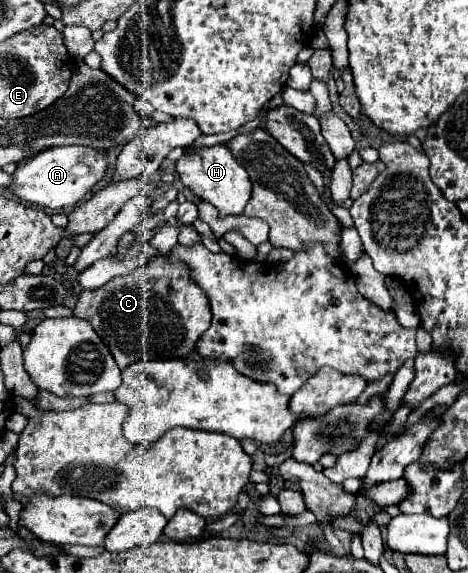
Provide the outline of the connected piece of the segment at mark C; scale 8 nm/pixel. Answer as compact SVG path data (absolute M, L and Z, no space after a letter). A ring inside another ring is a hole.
M153 260L153 262L149 262L147 266L143 266L143 268L139 268L139 270L135 270L135 272L131 272L131 274L127 274L127 276L117 276L115 280L111 280L111 282L107 282L103 288L97 288L97 290L93 290L93 292L81 292L81 296L79 296L79 302L77 302L77 306L73 308L73 312L75 312L75 316L79 316L79 318L83 318L83 320L87 320L93 328L95 328L95 332L103 338L103 342L109 346L109 350L111 350L111 354L113 354L113 358L115 358L115 362L117 362L117 366L119 368L125 368L127 364L133 364L133 362L137 362L139 358L143 358L143 360L171 360L171 358L179 358L179 356L187 356L187 354L191 354L193 350L195 350L195 342L199 340L199 336L209 328L209 324L211 324L211 308L209 308L209 298L207 298L207 294L191 280L191 274L189 274L189 268L187 268L187 264L171 264L171 262L167 262L167 260Z

